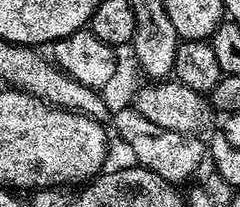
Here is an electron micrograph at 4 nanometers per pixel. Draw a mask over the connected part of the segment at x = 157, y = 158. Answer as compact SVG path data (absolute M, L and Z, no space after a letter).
M128 106L128 108L120 108L117 110L117 112L115 109L114 115L111 117L110 124L113 124L113 126L116 127L116 132L118 135L121 136L122 139L124 139L125 146L128 147L129 150L132 151L134 155L136 155L135 163L139 165L139 167L141 168L149 168L149 170L151 170L154 174L158 174L160 177L162 177L167 182L167 184L174 184L177 186L187 185L189 182L192 182L192 181L187 182L187 180L192 180L195 178L196 171L198 171L199 168L203 166L204 160L206 164L205 141L203 144L203 142L200 141L200 138L197 138L195 135L192 135L186 132L179 132L178 130L162 130L162 126L154 126L154 122L150 122L146 118L142 118L142 114L138 114L138 110L134 106Z

